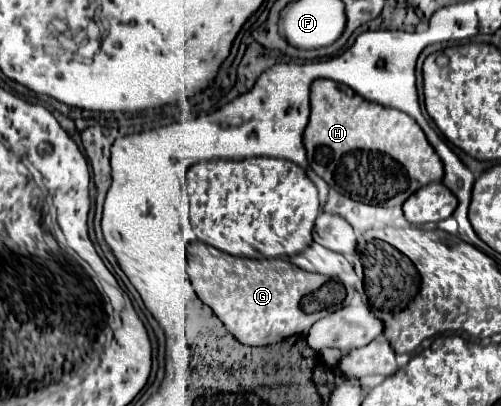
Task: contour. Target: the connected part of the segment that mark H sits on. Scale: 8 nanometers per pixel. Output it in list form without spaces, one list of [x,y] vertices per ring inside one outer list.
[[[316,79],[312,83],[310,109],[312,109],[310,123],[304,131],[304,147],[308,153],[308,163],[314,169],[314,173],[324,177],[326,183],[338,193],[368,205],[396,207],[402,205],[414,191],[418,191],[420,185],[442,181],[444,169],[440,157],[428,143],[424,131],[410,115],[398,109],[388,109],[372,101],[366,101],[350,87],[328,79]]]

